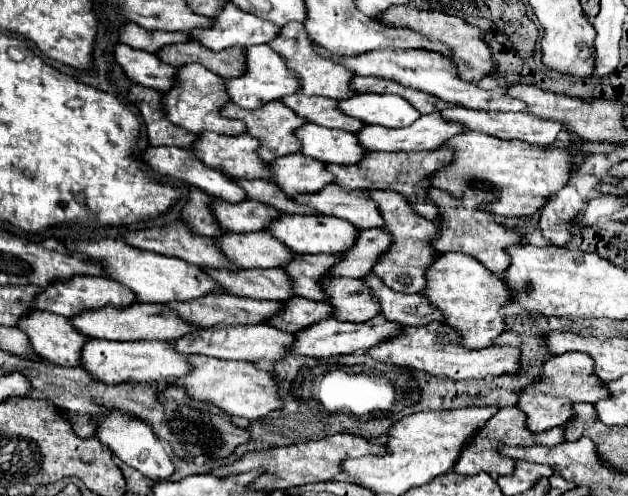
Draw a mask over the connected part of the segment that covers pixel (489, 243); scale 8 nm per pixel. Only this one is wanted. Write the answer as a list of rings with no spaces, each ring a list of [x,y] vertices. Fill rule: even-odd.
[[[430,187],[428,189],[428,197],[434,201],[434,205],[440,211],[440,217],[436,221],[436,235],[432,237],[430,245],[438,251],[438,253],[448,253],[448,251],[460,251],[466,255],[472,255],[474,259],[478,259],[486,269],[490,269],[494,275],[500,275],[502,271],[508,269],[510,265],[510,257],[506,255],[506,247],[520,243],[522,235],[516,233],[512,227],[506,227],[502,223],[496,223],[486,211],[478,209],[478,203],[490,201],[490,197],[494,197],[492,193],[480,193],[478,189],[466,193],[466,197],[462,201],[454,199],[452,195],[448,195],[442,189]]]

